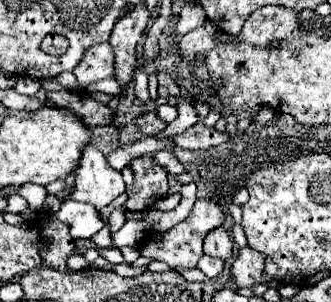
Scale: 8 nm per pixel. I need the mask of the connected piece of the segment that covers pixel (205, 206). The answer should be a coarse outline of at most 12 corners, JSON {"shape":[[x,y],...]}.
{"shape":[[198,199],[190,217],[154,233],[140,253],[170,267],[196,267],[222,209]]}

